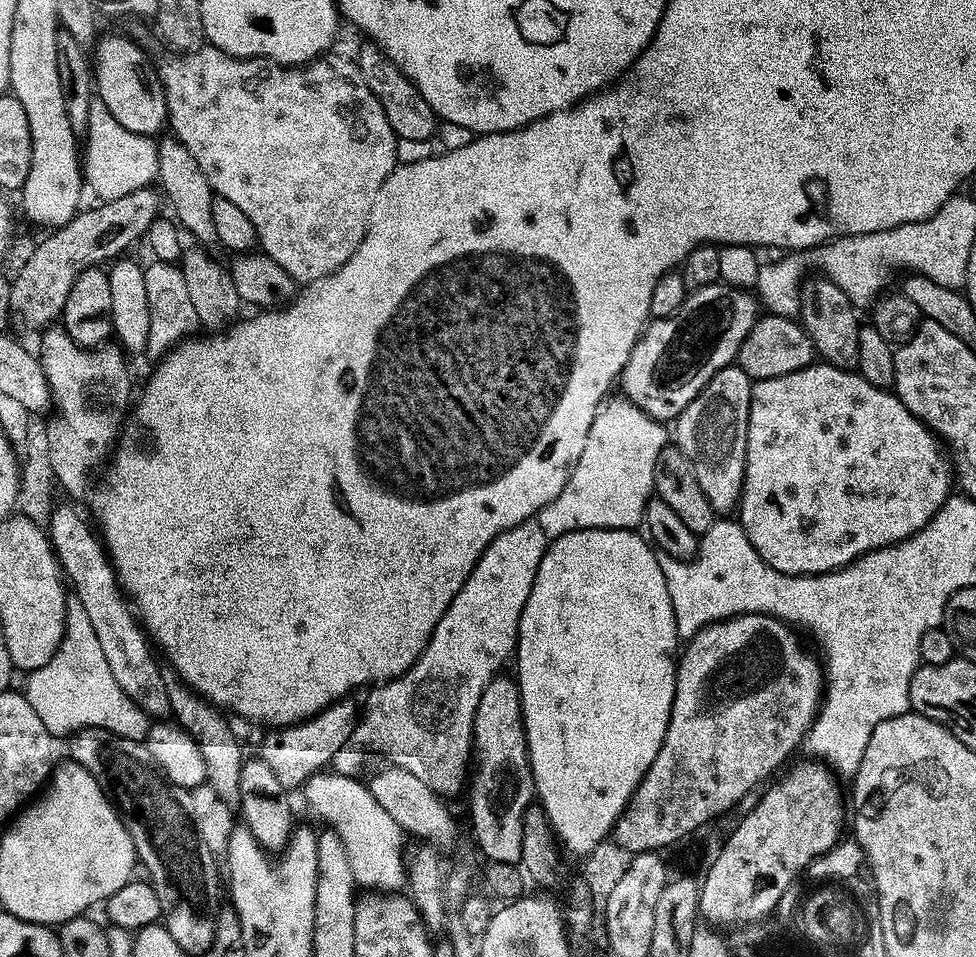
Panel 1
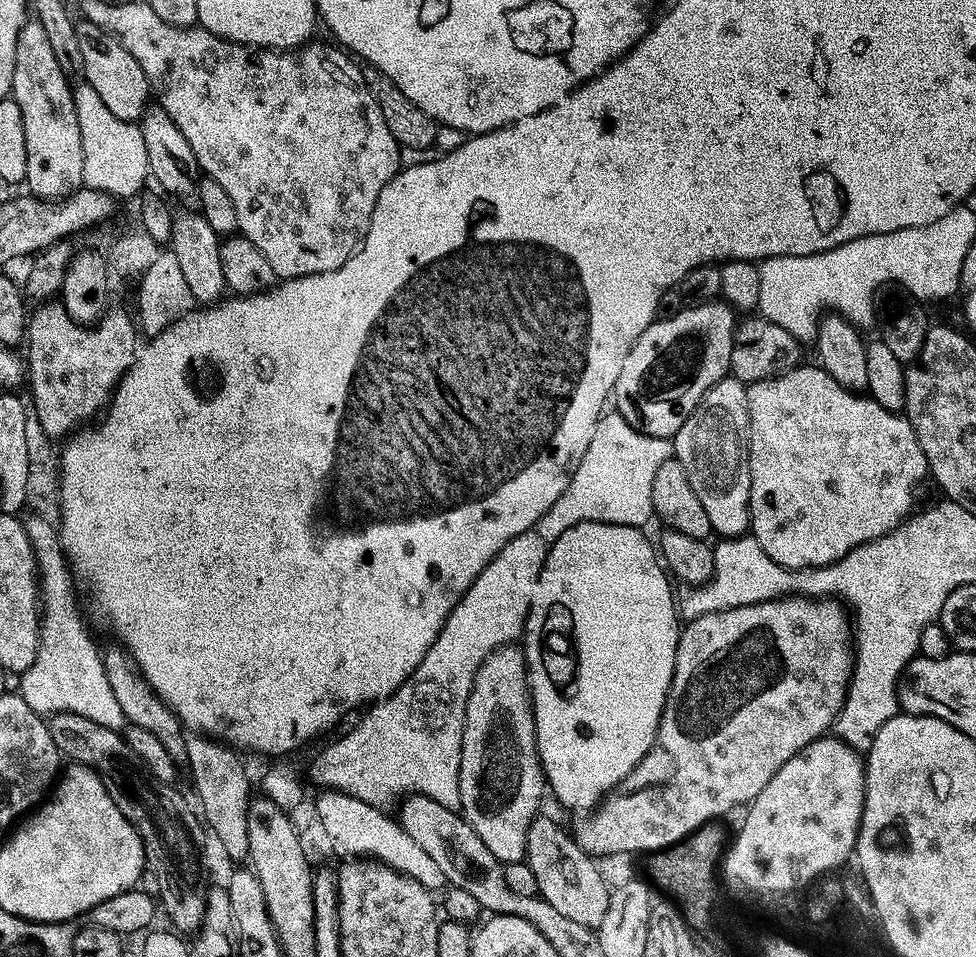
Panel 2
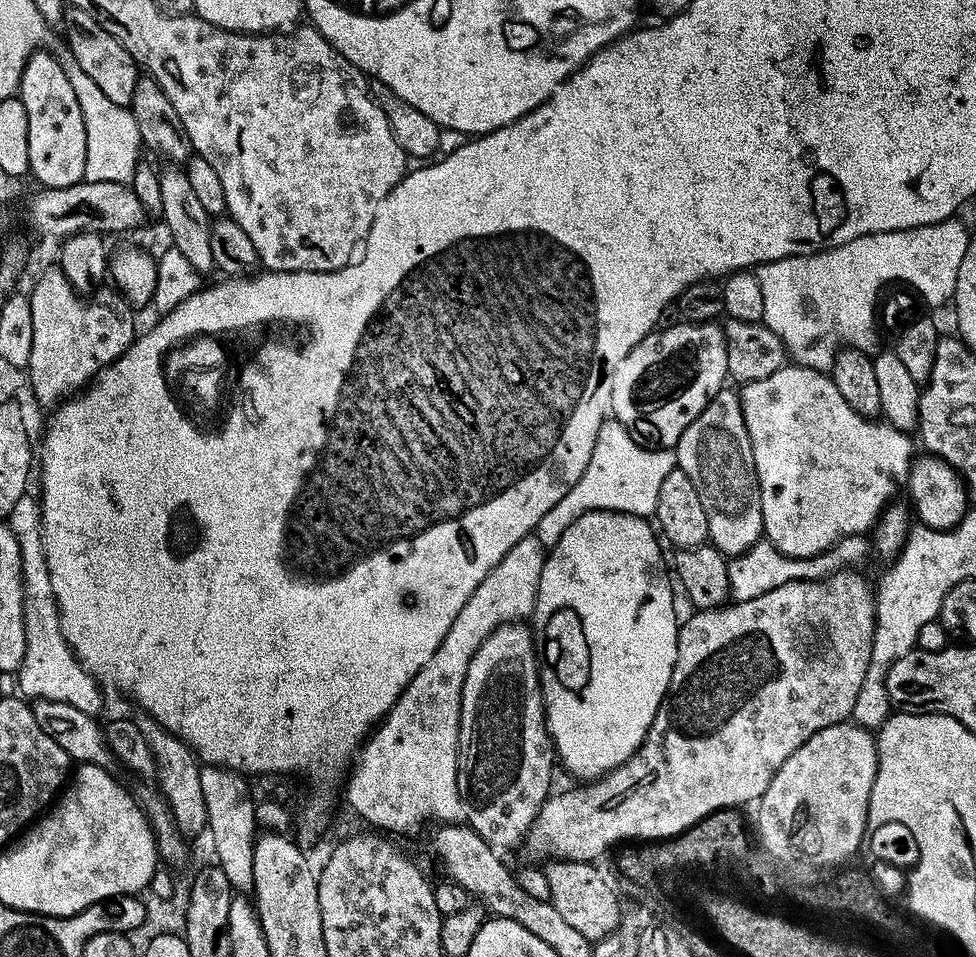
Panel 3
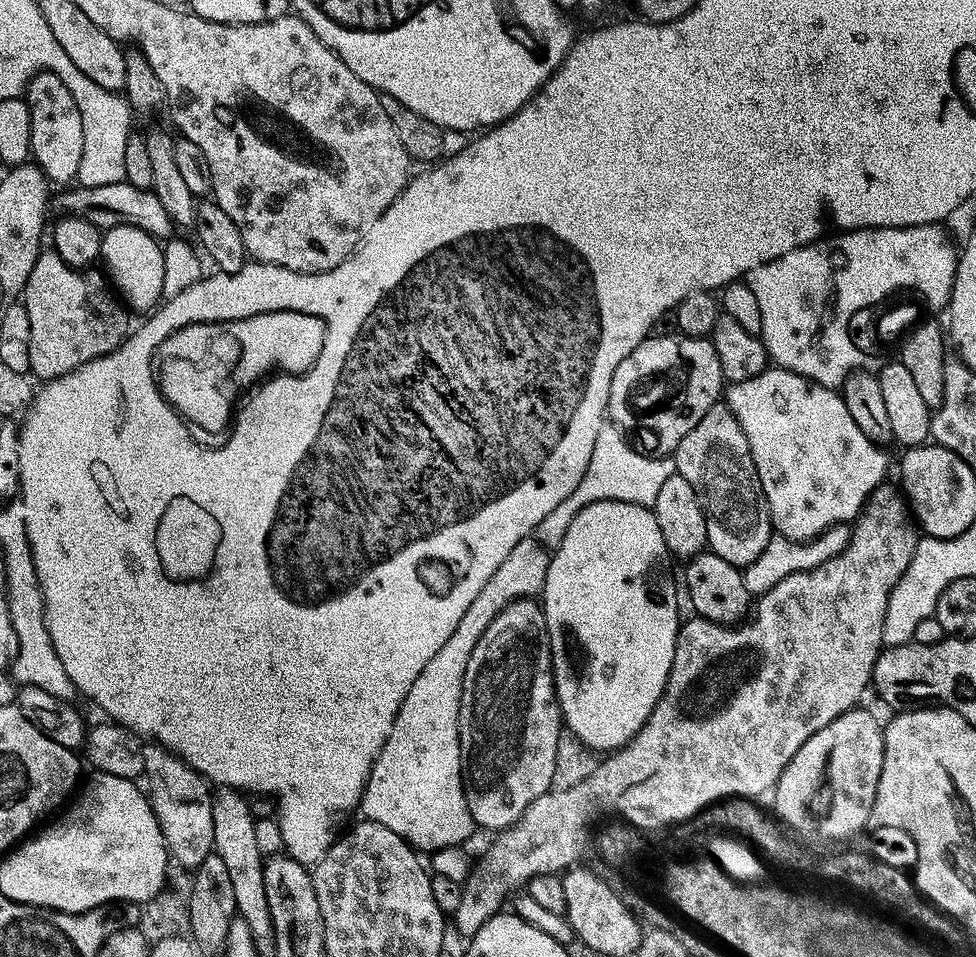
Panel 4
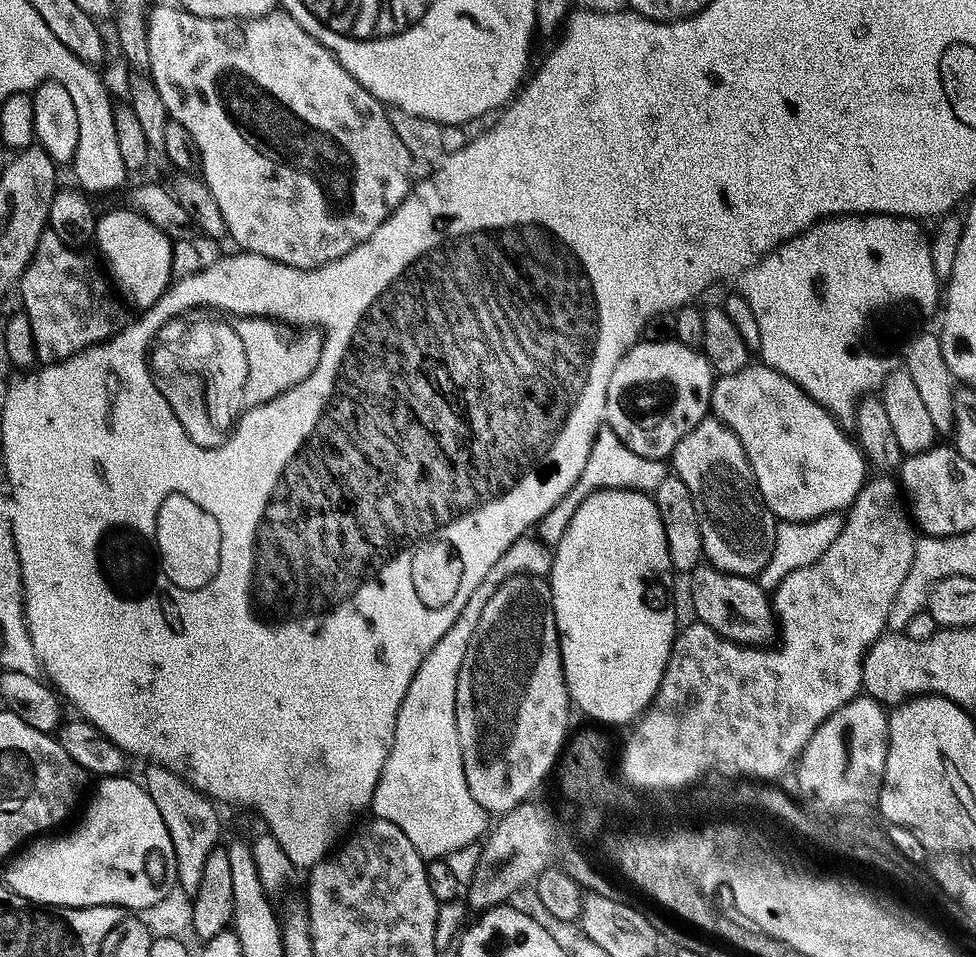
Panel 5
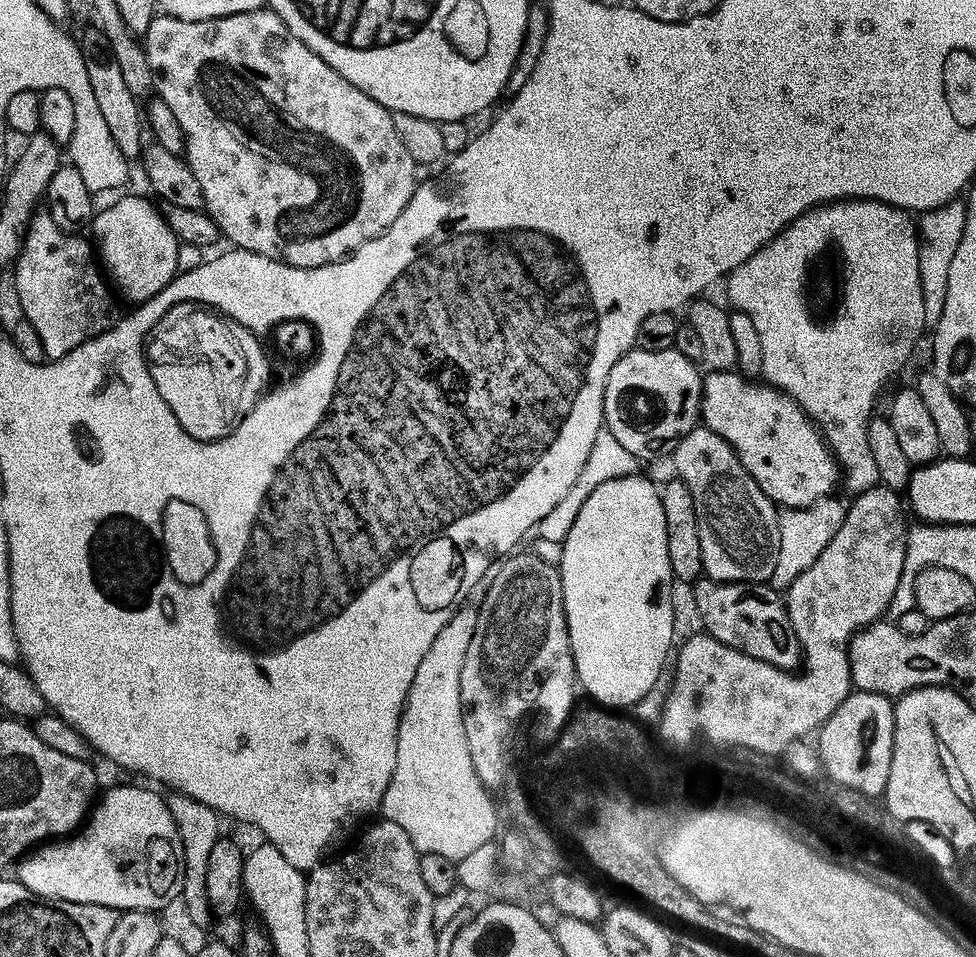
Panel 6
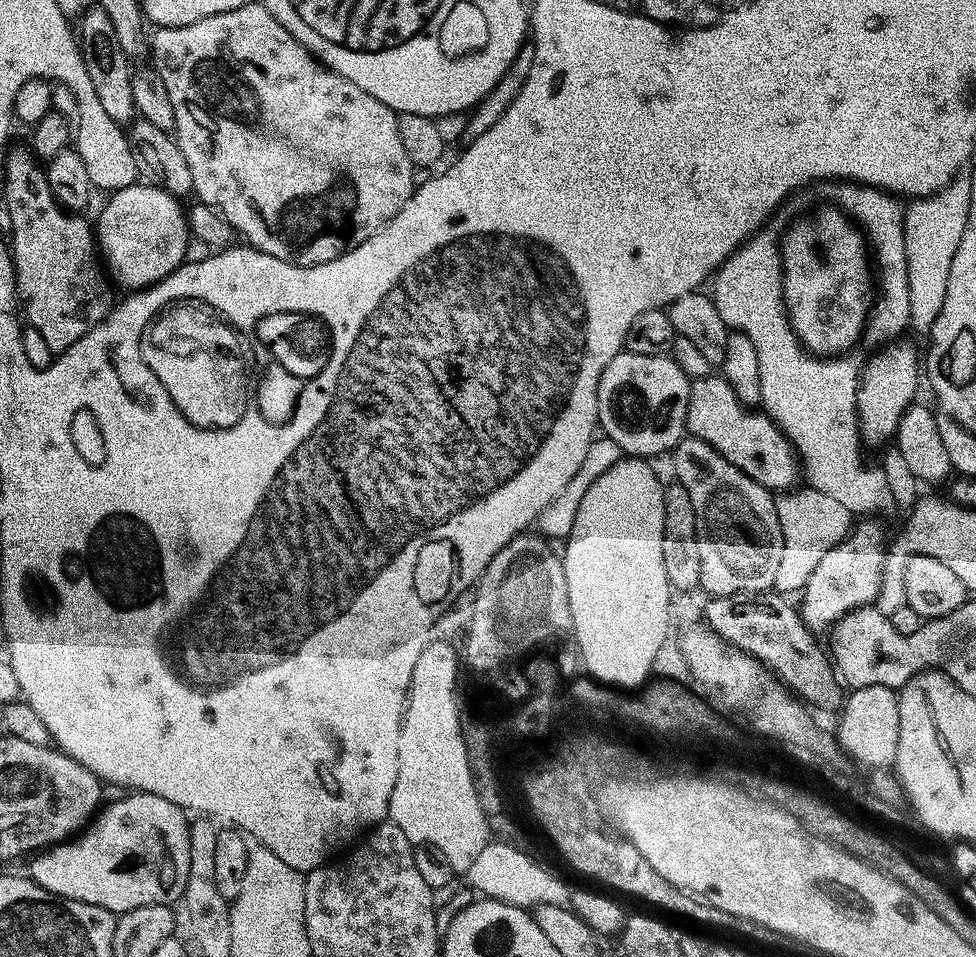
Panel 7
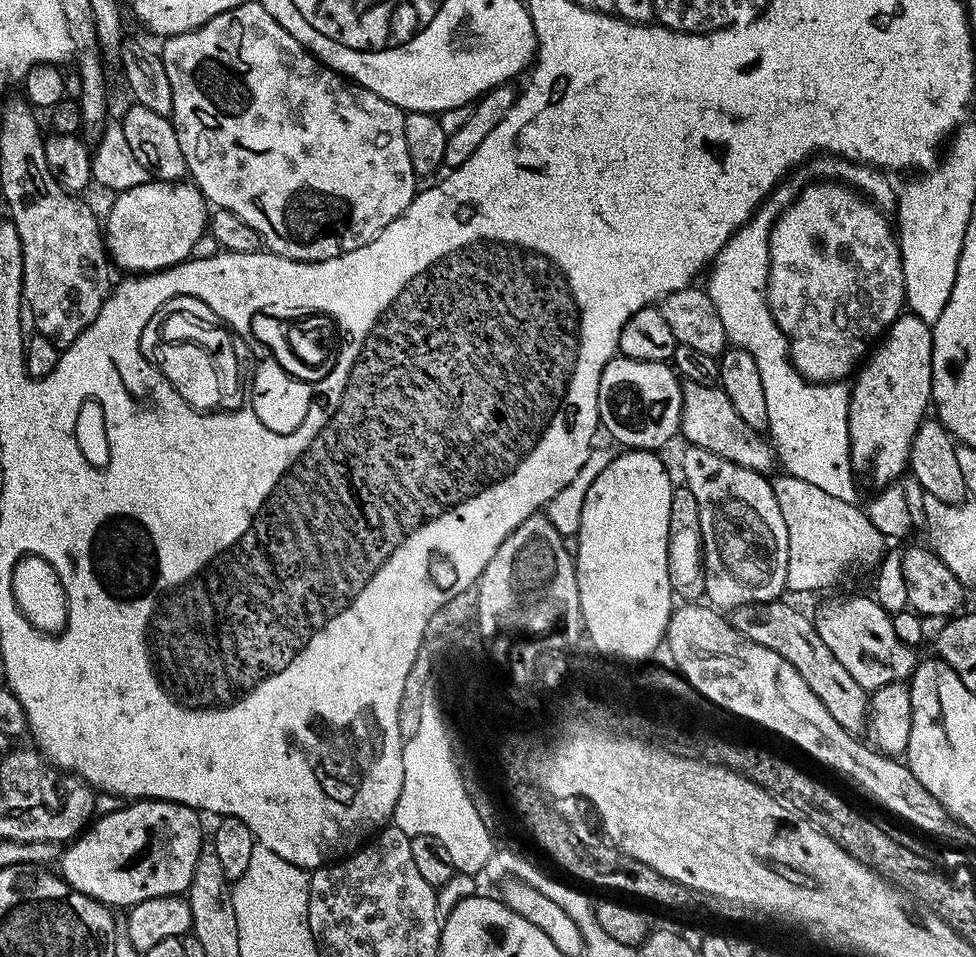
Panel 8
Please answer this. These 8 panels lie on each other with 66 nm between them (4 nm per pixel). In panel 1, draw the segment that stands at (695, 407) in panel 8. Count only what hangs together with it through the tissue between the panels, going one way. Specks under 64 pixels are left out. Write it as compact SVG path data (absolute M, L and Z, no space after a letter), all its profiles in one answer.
M813 362L797 372L753 383L746 438L744 489L740 491L738 523L744 528L746 538L750 538L750 546L754 546L762 562L769 564L774 570L787 576L817 576L819 572L834 572L837 568L844 568L860 556L873 552L875 548L900 544L932 521L934 514L938 514L938 510L948 500L953 488L954 472L936 433L931 432L914 414L910 414L906 406L902 406L895 391L874 386L859 371Z

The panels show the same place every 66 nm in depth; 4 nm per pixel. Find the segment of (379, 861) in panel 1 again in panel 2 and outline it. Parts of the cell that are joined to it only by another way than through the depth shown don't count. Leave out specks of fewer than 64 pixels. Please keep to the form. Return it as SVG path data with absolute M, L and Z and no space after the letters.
M324 790L316 800L316 816L320 819L320 828L328 840L336 840L336 848L348 858L371 858L390 866L395 872L421 874L420 872L438 873L434 858L406 834L399 819L384 813L383 807L367 804L345 792Z

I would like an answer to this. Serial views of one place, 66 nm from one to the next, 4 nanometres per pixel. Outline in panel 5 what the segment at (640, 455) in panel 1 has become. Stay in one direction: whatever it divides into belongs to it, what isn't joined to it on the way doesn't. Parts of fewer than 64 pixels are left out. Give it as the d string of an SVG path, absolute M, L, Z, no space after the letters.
M604 426L596 433L596 440L592 443L592 453L578 478L578 482L563 496L538 523L534 529L536 539L544 544L554 546L566 534L566 526L570 526L570 518L578 510L578 506L592 492L601 490L640 490L642 492L654 492L668 475L667 465L661 460L642 458L634 454L618 437L612 433L612 429Z

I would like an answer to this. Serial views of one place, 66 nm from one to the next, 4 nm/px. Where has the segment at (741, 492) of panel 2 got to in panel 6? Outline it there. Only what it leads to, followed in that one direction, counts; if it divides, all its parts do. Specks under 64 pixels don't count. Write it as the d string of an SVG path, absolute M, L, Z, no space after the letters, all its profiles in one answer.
M703 426L692 428L690 434L686 434L682 439L675 441L671 452L672 464L676 467L675 475L690 490L690 498L694 498L694 514L696 515L696 521L698 522L698 542L702 546L702 562L704 563L703 575L709 580L721 580L723 584L754 585L771 581L774 570L776 569L776 557L780 555L778 508L777 505L772 503L772 499L770 499L769 496L762 494L758 482L754 482L754 478L750 478L746 466L742 466L742 462L738 462L738 454L734 454L732 447L730 447L721 436L714 434L714 430L710 430Z

